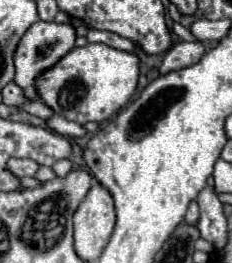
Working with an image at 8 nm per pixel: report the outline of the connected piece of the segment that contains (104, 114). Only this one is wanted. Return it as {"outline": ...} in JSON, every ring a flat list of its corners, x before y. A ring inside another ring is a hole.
{"outline":[[89,43,75,47,53,69,45,71,37,81,43,101,65,119,73,119,79,125,87,121,107,121,119,111,135,93,139,79,139,57,129,51,109,47,105,43]]}

